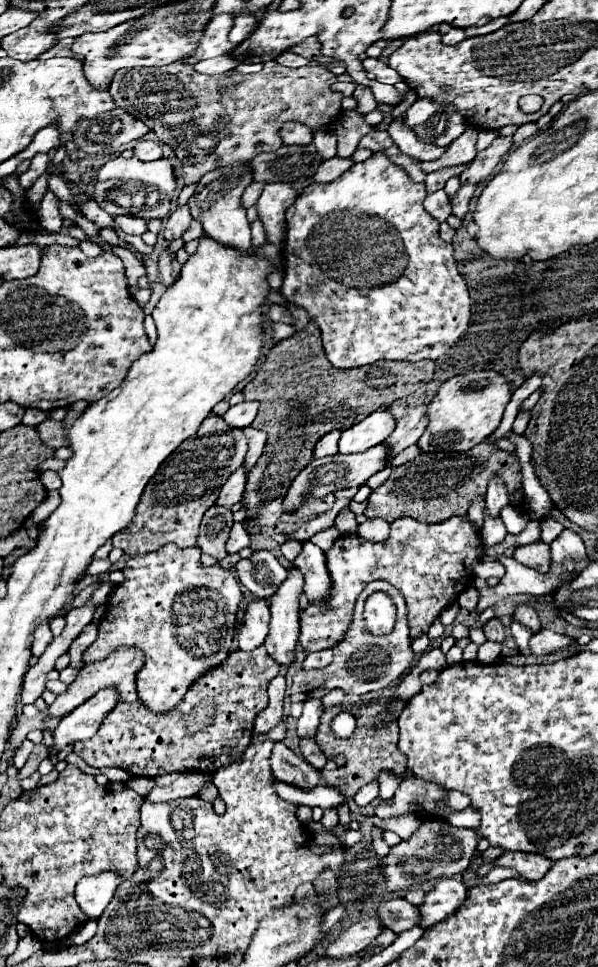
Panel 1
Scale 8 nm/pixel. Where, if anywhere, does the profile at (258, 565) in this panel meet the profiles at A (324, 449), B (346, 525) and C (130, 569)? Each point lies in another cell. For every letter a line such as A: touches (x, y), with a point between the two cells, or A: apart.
A: apart
B: apart
C: touches (238, 580)

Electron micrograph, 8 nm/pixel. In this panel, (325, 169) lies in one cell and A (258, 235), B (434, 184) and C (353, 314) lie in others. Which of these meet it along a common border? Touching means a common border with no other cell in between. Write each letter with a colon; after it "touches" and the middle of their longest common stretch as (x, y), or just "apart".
A: apart
B: apart
C: touches (334, 179)

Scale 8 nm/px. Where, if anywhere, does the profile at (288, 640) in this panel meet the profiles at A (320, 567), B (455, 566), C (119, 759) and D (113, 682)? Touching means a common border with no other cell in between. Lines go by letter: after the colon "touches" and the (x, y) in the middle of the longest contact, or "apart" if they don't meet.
A: touches (302, 575)
B: touches (299, 627)
C: touches (270, 655)
D: apart

